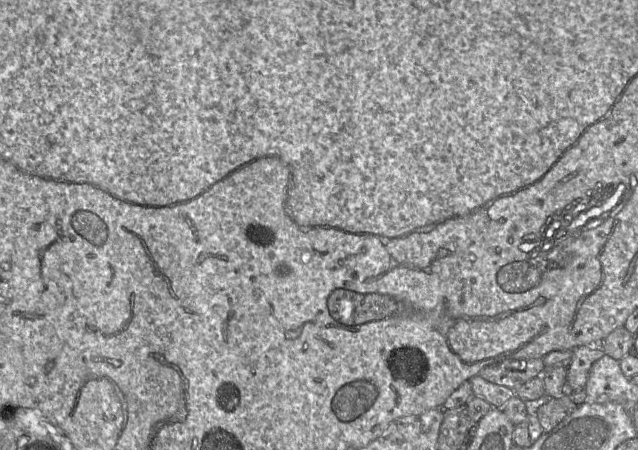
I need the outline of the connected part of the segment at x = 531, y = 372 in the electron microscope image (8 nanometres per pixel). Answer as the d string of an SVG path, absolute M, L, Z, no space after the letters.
M542 358L504 360L484 367L479 375L491 383L515 390L526 381L541 377L544 367Z

